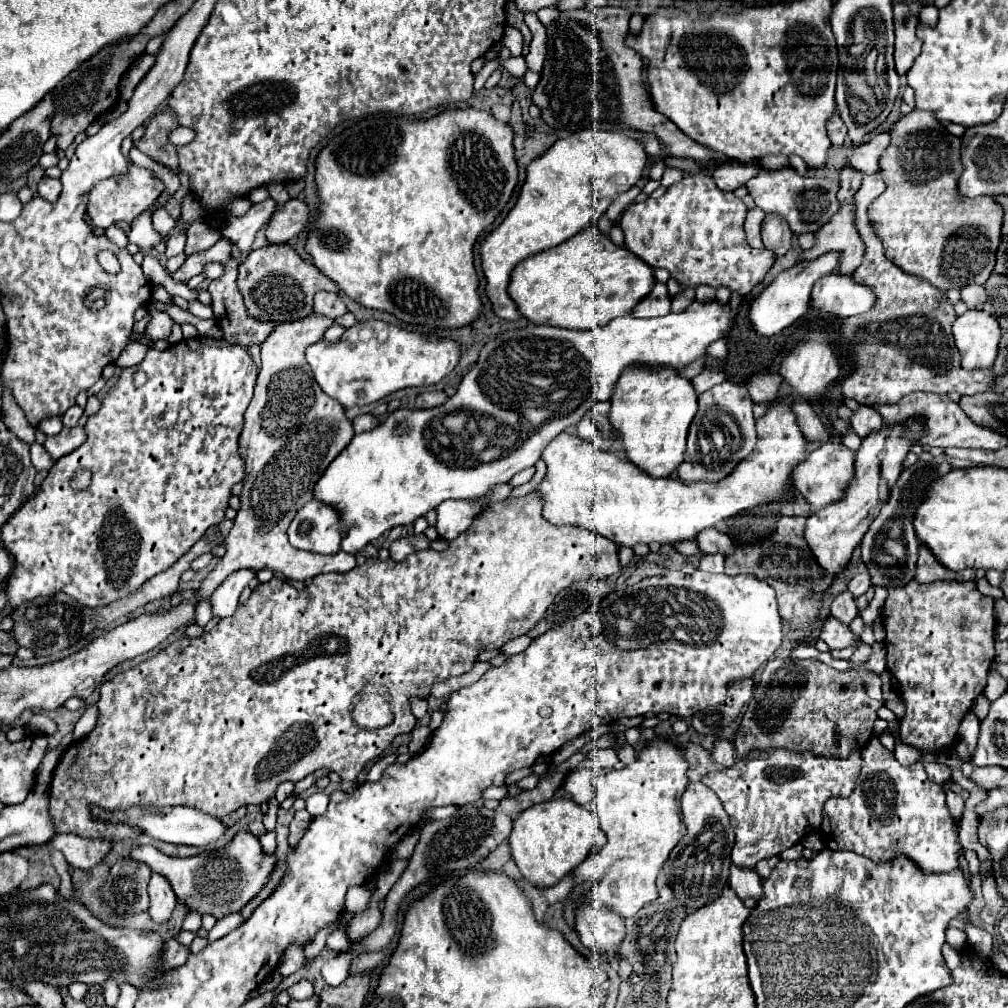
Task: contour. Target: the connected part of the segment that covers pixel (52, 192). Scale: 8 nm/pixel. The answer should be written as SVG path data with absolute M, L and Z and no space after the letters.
M43 176L37 184L37 192L43 200L47 202L55 202L61 194L61 180L55 180L55 178L49 178L49 176Z

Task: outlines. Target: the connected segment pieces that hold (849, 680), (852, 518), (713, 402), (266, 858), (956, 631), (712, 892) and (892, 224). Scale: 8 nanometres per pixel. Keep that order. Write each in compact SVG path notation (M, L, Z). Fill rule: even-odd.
M775 658L767 664L761 676L763 682L769 684L755 686L753 700L741 718L733 742L737 760L751 750L775 748L843 758L851 754L851 750L861 750L871 740L873 722L881 702L867 696L865 682L857 672L833 670L817 658Z
M911 420L905 424L885 426L883 430L867 436L861 442L861 448L857 450L855 480L851 480L851 486L847 486L845 496L839 502L833 502L807 518L805 540L811 546L811 552L815 554L815 560L819 562L821 570L825 570L825 574L839 576L847 570L853 550L859 546L863 534L869 530L883 502L887 502L889 492L903 470L903 458L909 454L909 448L917 444L917 438L921 438L923 434L923 424L919 424L919 420Z
M723 382L719 386L713 386L711 390L699 394L699 410L691 422L689 436L687 436L687 450L685 460L677 468L681 482L719 482L719 478L725 478L731 474L731 470L741 462L741 458L747 458L751 450L755 448L757 434L755 434L755 418L753 418L753 400L747 392L747 386Z
M249 830L237 832L235 838L221 850L203 852L197 856L179 858L167 856L153 846L133 846L127 858L145 862L153 872L165 876L173 892L177 894L177 900L183 902L189 910L195 910L199 914L211 914L217 920L225 918L229 912L239 912L241 908L235 908L235 904L247 904L249 900L253 900L267 884L271 872L277 866L277 856L265 854L259 838Z
M909 582L903 588L889 588L883 606L883 626L887 632L887 670L897 682L897 692L905 702L905 718L901 720L901 742L921 752L941 752L955 744L959 722L971 710L973 700L987 684L987 672L995 660L995 606L993 598L983 596L975 582Z
M691 782L681 796L683 820L687 826L687 834L679 840L675 850L671 850L663 872L667 876L667 884L671 886L675 900L687 908L687 914L697 908L711 904L729 880L731 868L731 846L733 846L733 830L729 824L729 816L723 810L719 798L701 782Z
M913 110L913 112L905 114L905 116L901 116L895 122L895 126L889 130L889 134L891 134L891 144L887 146L887 150L881 154L881 160L879 160L879 172L881 172L881 180L885 182L885 192L879 198L875 198L875 202L869 206L869 218L873 222L873 230L877 234L877 238L881 238L881 242L883 242L885 256L895 266L899 266L901 270L905 270L909 274L915 274L915 276L931 282L933 286L937 286L943 292L947 292L949 288L963 288L967 284L985 284L987 278L993 274L993 266L995 266L995 252L997 252L997 246L999 246L999 240L1001 240L1003 208L991 196L983 196L983 198L961 198L957 194L957 178L963 172L963 166L961 166L961 160L959 160L961 140L957 136L949 134L945 130L945 126L931 112L925 112L925 110Z

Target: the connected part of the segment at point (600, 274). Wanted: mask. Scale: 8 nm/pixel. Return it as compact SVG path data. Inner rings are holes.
M589 226L579 234L575 234L573 238L569 238L567 242L521 260L509 278L507 292L511 300L515 300L517 310L535 324L549 324L549 326L573 328L573 330L591 330L595 326L605 326L617 316L631 314L635 304L651 292L653 282L655 282L653 272L643 260L639 260L627 248L617 248L609 240L609 236L599 234L595 226Z

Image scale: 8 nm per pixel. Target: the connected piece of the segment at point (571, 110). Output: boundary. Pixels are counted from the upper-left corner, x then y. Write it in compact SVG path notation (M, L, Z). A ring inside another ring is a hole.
M619 8L617 16L597 18L589 10L571 10L561 12L559 18L547 28L547 58L543 64L541 80L535 86L531 98L533 104L539 106L541 118L555 130L577 132L581 128L597 128L597 130L639 130L655 134L667 148L671 148L673 156L693 158L699 164L711 166L711 150L701 144L695 144L689 136L685 136L671 120L659 114L653 108L649 92L643 86L643 60L641 54L625 46L625 38L629 34L629 18L631 14Z

